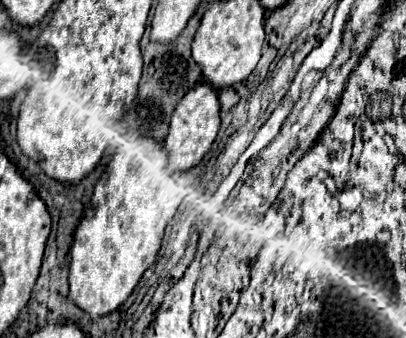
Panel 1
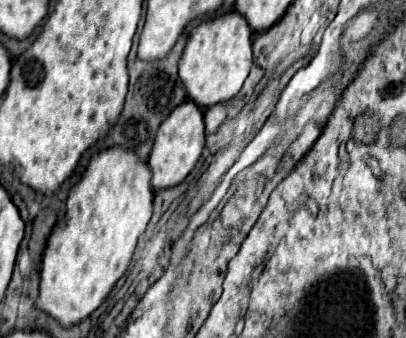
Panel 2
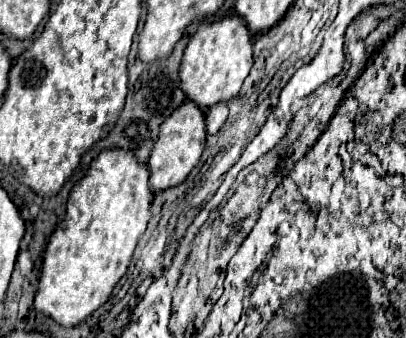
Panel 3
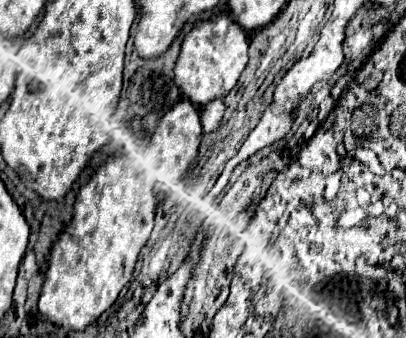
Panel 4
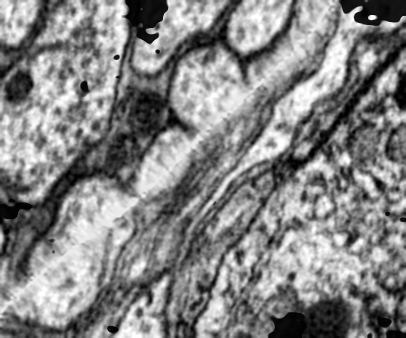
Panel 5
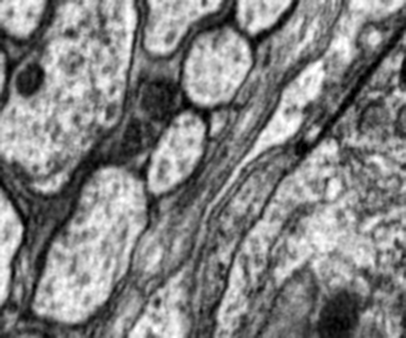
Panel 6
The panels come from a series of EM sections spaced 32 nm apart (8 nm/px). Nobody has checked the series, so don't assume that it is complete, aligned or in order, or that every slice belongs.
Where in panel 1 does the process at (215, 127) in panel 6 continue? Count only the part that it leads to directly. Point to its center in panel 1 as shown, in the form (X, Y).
(228, 98)

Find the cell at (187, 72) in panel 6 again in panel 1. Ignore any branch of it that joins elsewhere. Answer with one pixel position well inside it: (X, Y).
(228, 46)

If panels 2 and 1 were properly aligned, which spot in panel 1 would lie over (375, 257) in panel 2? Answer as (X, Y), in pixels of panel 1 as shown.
(395, 233)

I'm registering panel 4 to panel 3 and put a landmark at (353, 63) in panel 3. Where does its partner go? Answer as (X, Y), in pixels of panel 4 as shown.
(348, 59)

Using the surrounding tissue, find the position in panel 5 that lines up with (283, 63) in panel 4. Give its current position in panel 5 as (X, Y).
(280, 80)

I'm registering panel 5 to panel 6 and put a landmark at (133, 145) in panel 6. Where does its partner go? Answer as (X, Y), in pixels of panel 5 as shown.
(118, 159)

